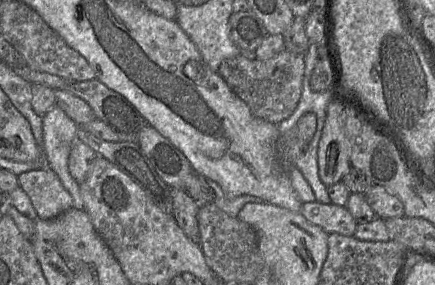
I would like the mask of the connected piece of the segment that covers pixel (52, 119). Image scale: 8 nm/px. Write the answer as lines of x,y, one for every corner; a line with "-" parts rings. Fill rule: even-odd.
57,105
43,115
43,155
45,164
61,180
73,198
73,206
84,209
79,184
69,171
68,160
79,126

